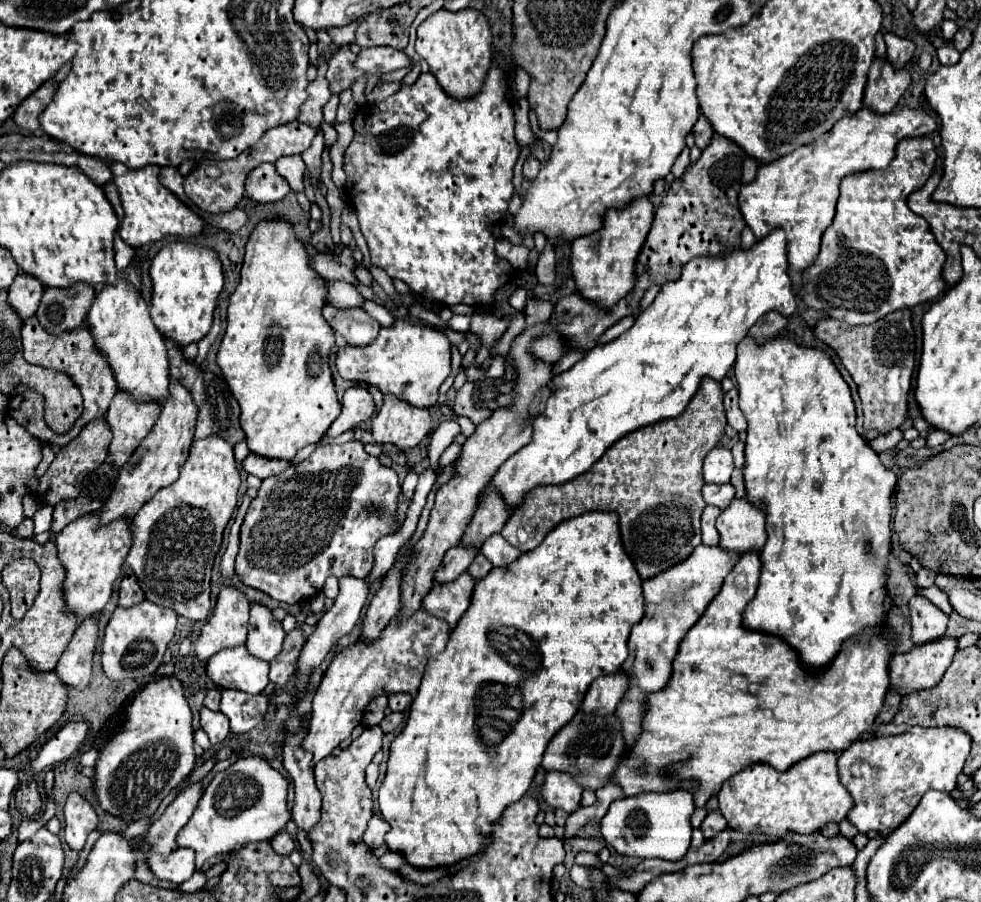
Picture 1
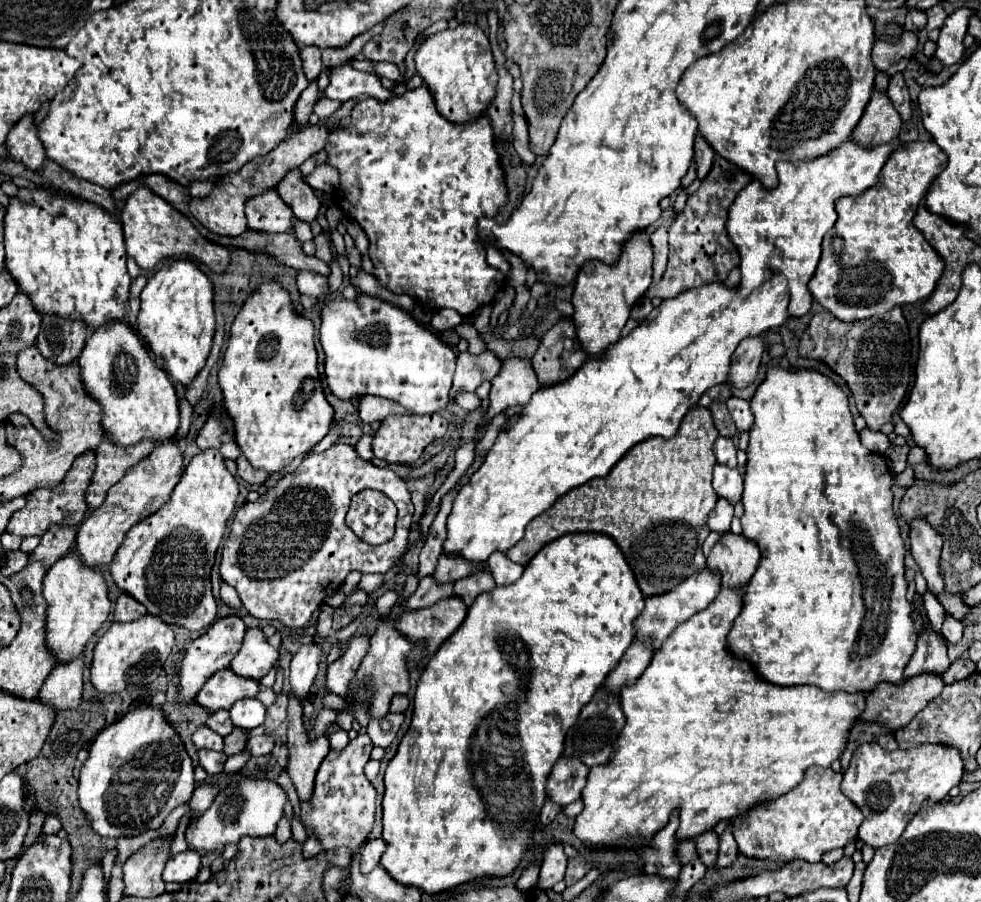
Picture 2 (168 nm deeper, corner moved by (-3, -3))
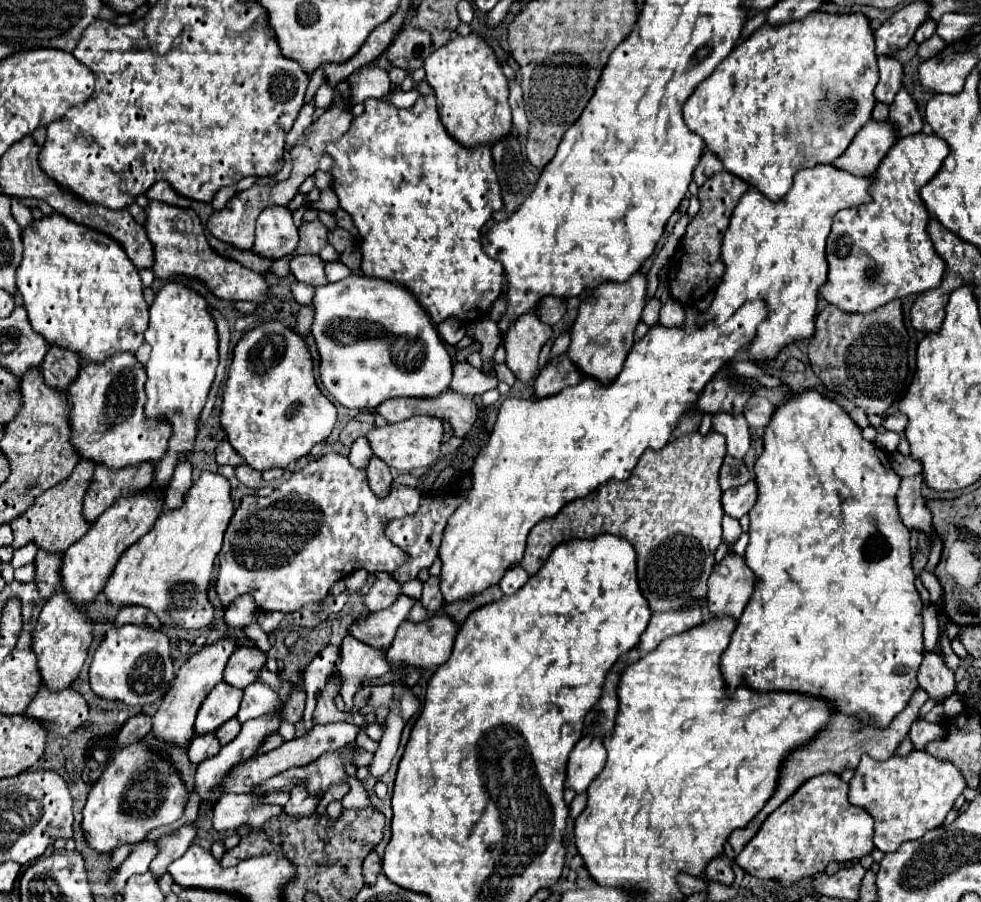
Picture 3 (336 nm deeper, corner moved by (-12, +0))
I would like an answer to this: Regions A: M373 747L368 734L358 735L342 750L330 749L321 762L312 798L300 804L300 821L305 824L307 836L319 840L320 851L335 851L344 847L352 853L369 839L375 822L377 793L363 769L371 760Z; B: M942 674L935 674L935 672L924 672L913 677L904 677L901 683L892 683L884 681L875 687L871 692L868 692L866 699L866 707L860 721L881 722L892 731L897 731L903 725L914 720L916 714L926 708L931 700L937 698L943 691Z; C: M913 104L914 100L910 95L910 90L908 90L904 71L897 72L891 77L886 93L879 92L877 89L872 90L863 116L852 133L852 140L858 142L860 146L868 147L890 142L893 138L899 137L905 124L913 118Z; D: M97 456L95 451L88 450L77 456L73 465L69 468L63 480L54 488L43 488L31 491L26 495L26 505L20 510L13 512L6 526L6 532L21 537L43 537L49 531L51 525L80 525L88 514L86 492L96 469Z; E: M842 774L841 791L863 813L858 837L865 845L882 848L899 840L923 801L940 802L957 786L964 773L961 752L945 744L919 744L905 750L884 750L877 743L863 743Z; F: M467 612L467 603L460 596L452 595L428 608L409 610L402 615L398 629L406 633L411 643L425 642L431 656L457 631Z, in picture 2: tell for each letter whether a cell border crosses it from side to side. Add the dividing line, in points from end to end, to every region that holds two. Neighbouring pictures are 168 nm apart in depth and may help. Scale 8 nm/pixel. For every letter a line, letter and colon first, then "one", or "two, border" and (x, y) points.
A: one
B: one
C: two, border (886, 93), (894, 109), (905, 123)
D: one
E: one
F: one

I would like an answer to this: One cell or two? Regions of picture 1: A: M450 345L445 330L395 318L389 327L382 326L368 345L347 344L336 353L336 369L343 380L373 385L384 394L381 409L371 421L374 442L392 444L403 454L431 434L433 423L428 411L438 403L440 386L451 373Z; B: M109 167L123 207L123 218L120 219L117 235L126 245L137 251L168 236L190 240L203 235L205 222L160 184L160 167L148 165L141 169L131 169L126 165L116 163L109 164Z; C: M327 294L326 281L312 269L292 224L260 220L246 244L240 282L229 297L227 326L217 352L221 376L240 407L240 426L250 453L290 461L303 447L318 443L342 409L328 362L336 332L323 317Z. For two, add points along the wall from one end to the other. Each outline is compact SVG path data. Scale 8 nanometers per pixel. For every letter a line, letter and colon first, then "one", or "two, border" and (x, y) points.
A: two, border (384, 395), (391, 394), (414, 406), (428, 409)
B: one
C: one

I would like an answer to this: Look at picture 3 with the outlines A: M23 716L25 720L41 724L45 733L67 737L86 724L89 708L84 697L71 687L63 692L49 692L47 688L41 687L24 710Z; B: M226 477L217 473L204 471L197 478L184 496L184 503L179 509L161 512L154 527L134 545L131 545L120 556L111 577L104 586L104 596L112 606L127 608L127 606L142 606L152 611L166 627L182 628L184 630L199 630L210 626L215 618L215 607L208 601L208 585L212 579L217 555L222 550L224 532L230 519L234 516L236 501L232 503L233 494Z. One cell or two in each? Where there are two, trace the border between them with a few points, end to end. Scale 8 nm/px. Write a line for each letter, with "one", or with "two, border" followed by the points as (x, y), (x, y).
A: one
B: one

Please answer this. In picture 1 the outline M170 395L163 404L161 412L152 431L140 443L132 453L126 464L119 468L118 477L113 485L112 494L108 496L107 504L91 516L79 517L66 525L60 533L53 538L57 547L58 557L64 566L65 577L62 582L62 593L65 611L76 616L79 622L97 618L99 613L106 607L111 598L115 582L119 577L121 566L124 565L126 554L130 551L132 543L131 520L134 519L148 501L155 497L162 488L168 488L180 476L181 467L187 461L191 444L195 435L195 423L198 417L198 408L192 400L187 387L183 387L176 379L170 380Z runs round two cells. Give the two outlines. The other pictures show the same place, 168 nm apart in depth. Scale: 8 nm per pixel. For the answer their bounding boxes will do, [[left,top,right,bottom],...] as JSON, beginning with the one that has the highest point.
[[98,379,198,526],[53,512,131,623]]

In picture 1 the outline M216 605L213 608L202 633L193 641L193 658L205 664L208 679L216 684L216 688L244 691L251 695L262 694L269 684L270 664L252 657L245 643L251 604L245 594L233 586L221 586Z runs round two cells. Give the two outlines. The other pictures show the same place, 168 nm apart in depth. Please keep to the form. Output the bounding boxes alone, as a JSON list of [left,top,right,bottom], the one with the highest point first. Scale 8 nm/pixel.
[[193,586,251,664],[205,645,270,694]]

